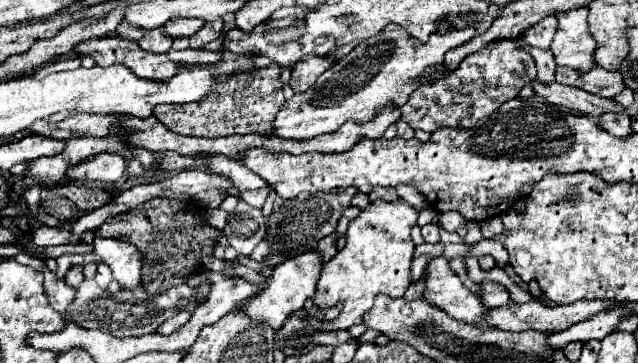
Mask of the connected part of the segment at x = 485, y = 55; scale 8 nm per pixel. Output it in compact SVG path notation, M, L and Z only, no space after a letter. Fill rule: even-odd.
M524 36L502 38L502 42L490 42L482 50L468 54L460 66L442 78L440 82L424 84L420 90L414 90L408 102L400 108L402 120L424 132L436 132L438 128L472 128L480 118L494 112L500 104L518 96L518 92L536 78L536 62L524 50Z

